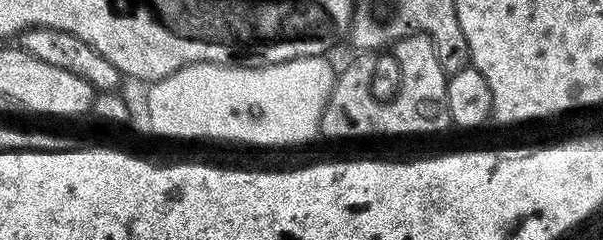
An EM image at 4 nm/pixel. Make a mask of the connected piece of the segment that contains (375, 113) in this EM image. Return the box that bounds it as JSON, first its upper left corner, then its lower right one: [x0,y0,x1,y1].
[321,34,452,138]

